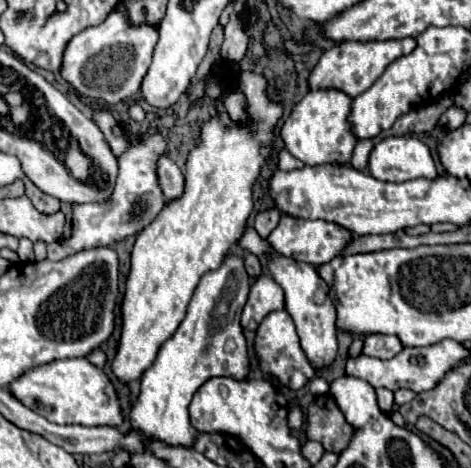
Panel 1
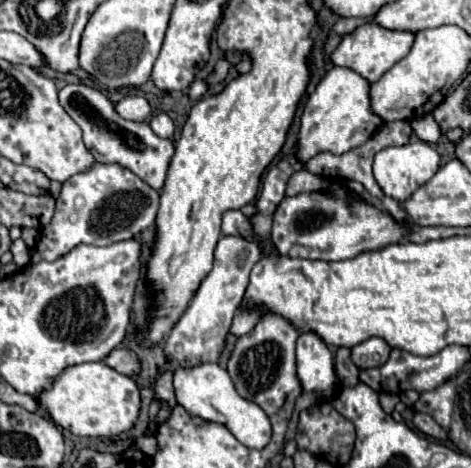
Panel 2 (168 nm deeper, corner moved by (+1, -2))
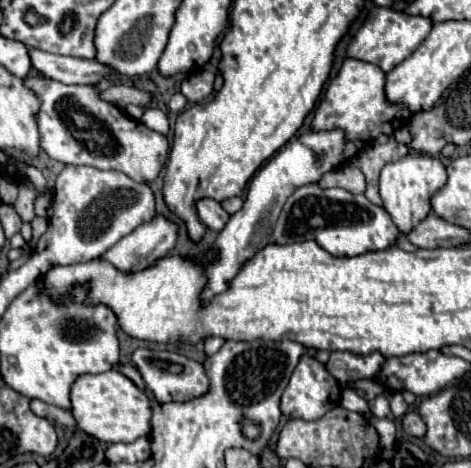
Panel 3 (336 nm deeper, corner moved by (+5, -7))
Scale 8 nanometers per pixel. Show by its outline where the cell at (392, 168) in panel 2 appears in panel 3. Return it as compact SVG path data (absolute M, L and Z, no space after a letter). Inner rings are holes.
M406 155L398 161L386 163L380 171L380 197L384 201L384 209L390 213L390 217L394 219L394 223L398 225L398 229L410 231L410 227L414 227L414 223L418 223L420 219L424 219L430 213L430 195L434 191L438 191L442 185L446 183L446 169L440 163L438 157L432 155Z

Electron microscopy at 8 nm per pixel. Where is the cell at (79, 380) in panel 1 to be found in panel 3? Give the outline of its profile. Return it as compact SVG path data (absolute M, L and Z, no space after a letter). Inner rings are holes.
M110 369L106 373L80 375L70 389L70 413L76 425L86 435L96 437L104 443L132 443L142 435L150 435L150 403L146 395L120 371Z

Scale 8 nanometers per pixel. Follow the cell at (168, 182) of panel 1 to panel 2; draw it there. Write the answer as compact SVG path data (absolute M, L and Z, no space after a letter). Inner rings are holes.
M66 84L58 92L58 100L62 108L74 118L74 122L82 128L82 138L90 154L94 152L94 160L102 164L116 162L132 170L138 178L150 184L154 190L160 190L166 180L166 170L170 158L174 154L174 144L166 138L158 138L146 122L132 122L118 116L110 98L94 86L88 84Z

